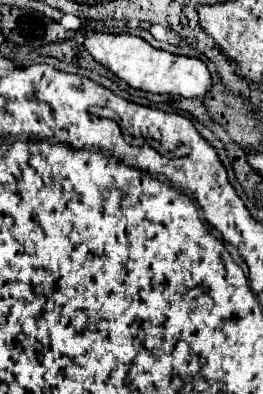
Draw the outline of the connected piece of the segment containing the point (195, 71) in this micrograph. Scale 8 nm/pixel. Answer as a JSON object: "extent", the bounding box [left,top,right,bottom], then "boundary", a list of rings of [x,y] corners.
{"extent":[84,33,210,99],"boundary":[[[92,33],[86,37],[84,47],[98,63],[102,63],[106,69],[110,69],[114,75],[118,75],[134,89],[180,95],[180,97],[198,97],[198,99],[202,99],[210,89],[208,67],[198,57],[184,57],[164,49],[156,49],[142,37]]]}

